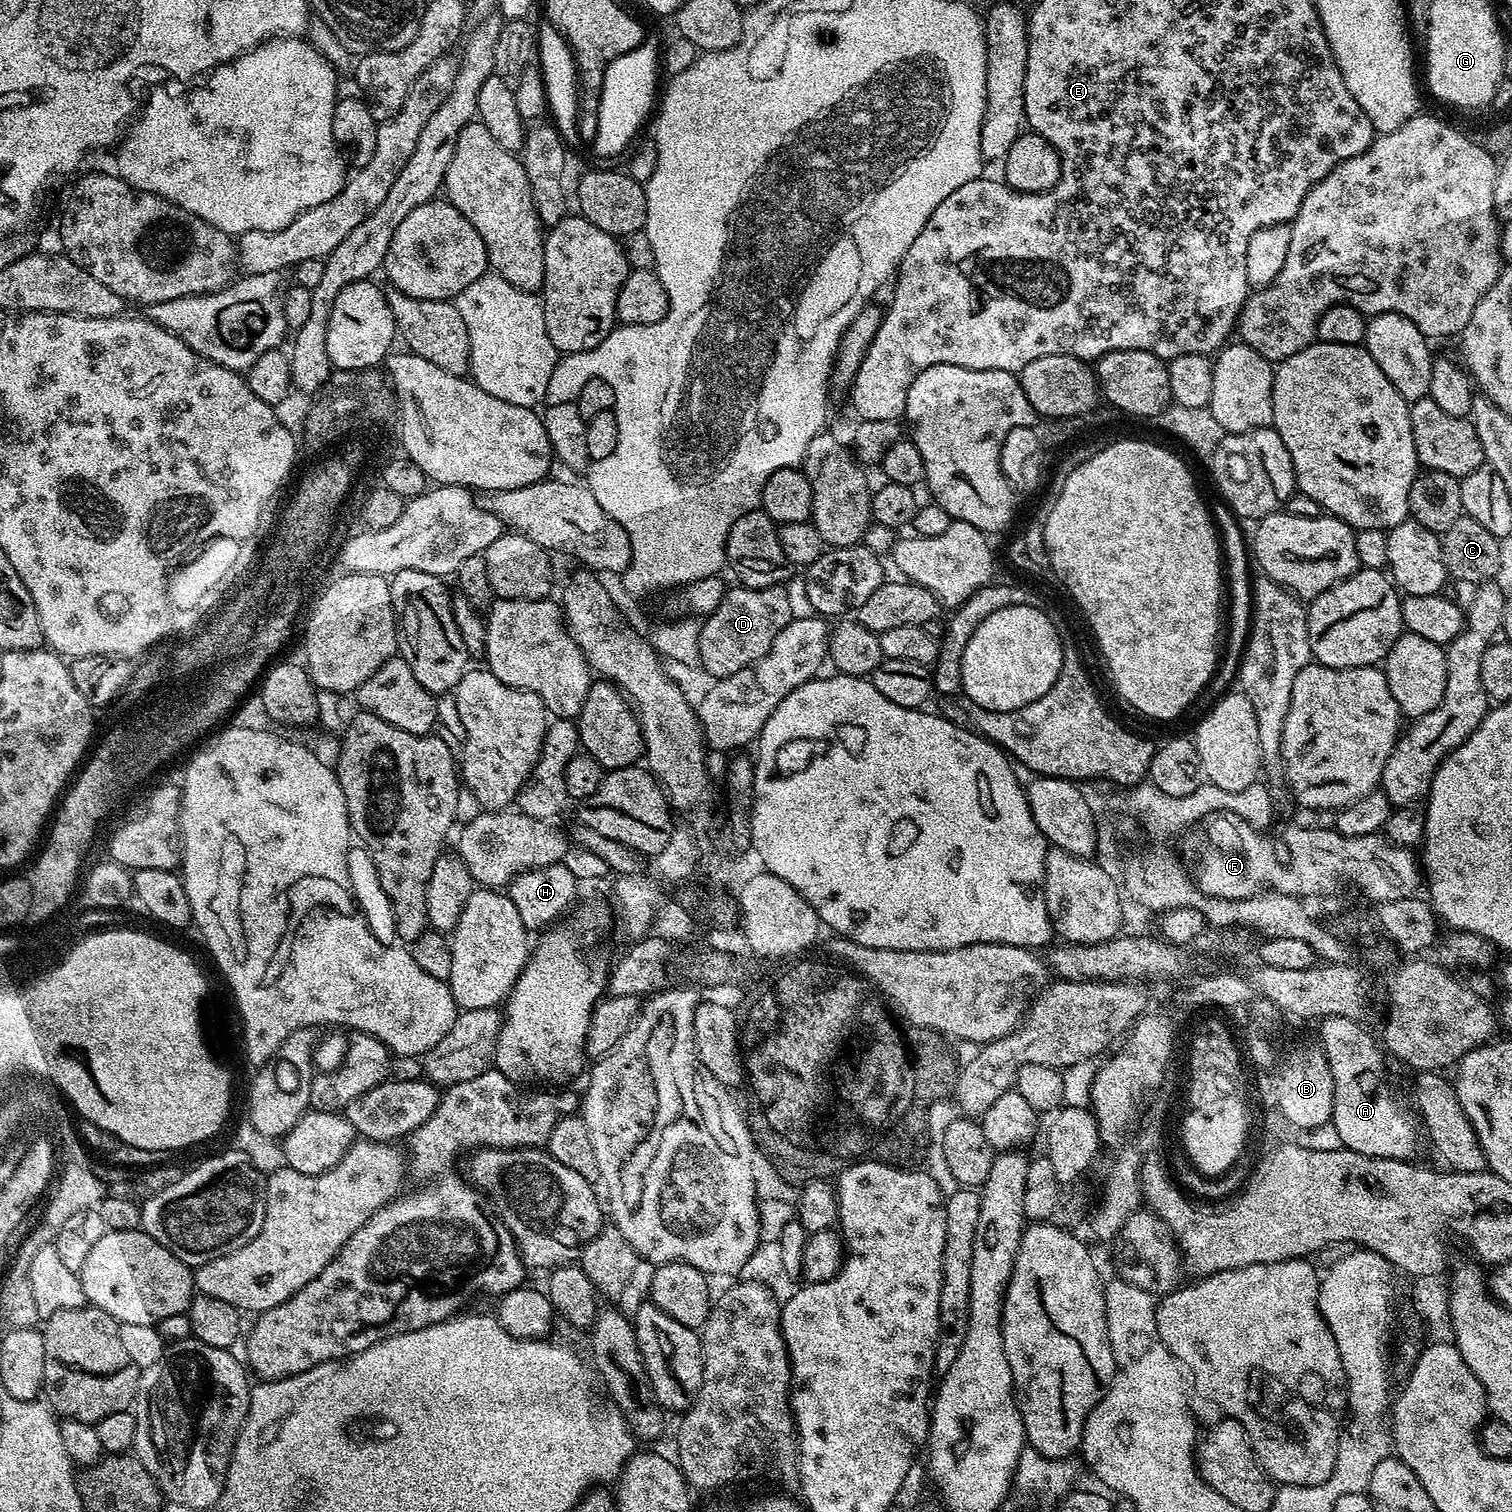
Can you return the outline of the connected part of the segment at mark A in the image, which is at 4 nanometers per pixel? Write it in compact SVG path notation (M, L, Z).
M1325 1016L1318 1024L1318 1045L1329 1060L1333 1079L1331 1123L1338 1130L1343 1147L1358 1154L1412 1160L1416 1152L1417 1121L1408 1117L1407 1110L1388 1085L1388 1072L1384 1069L1386 1056L1377 1037L1375 1040L1360 1023L1350 1016Z

